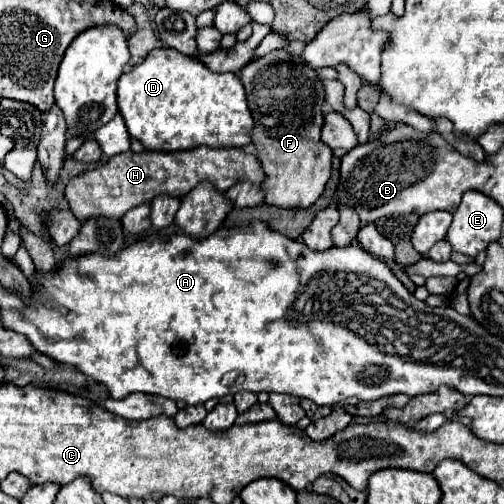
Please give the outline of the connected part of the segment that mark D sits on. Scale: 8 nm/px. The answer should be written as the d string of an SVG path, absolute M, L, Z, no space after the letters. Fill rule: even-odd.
M172 48L150 52L142 64L122 74L118 80L118 108L130 136L138 138L146 150L174 152L196 146L244 148L250 144L254 128L244 86L236 74L216 74Z

